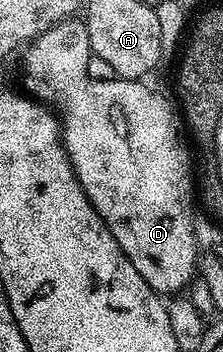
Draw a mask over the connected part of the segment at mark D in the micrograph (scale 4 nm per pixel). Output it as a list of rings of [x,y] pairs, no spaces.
[[[76,18],[64,19],[48,27],[24,48],[23,54],[29,87],[34,91],[30,92],[59,116],[65,151],[69,154],[73,172],[91,205],[99,217],[103,217],[115,241],[119,241],[119,249],[123,249],[131,265],[139,269],[139,277],[143,277],[158,295],[173,297],[184,292],[181,290],[199,271],[197,231],[193,228],[195,179],[189,176],[189,151],[181,140],[178,116],[177,119],[173,116],[168,101],[156,95],[145,81],[120,77],[92,79],[89,76],[89,34],[84,22]]]

